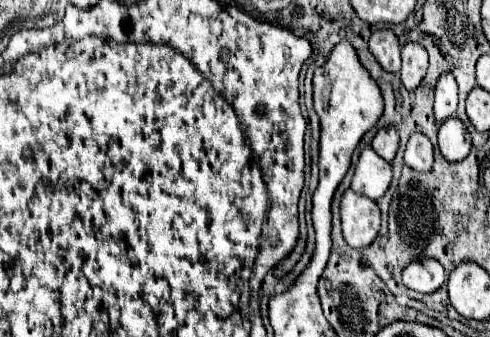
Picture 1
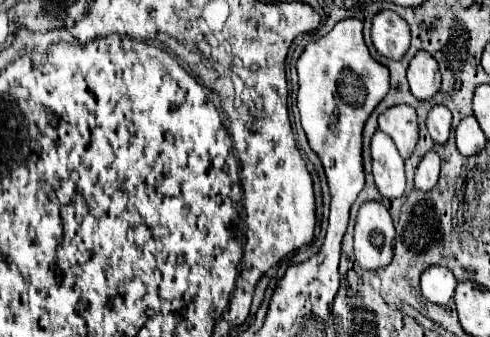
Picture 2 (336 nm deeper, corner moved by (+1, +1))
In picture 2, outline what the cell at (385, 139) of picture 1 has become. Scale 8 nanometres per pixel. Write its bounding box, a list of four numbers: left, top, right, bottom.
[379,106,419,158]

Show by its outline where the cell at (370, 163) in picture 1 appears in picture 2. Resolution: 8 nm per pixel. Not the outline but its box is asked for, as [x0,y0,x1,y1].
[371,130,405,198]

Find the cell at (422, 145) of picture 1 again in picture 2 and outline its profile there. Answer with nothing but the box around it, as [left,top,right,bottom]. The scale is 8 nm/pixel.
[415,150,439,192]

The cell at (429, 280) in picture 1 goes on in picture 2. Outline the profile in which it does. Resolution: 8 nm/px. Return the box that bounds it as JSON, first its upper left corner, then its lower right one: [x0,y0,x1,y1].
[421,266,457,304]

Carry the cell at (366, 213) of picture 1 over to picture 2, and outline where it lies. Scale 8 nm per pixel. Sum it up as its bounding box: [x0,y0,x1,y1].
[355,202,395,270]

